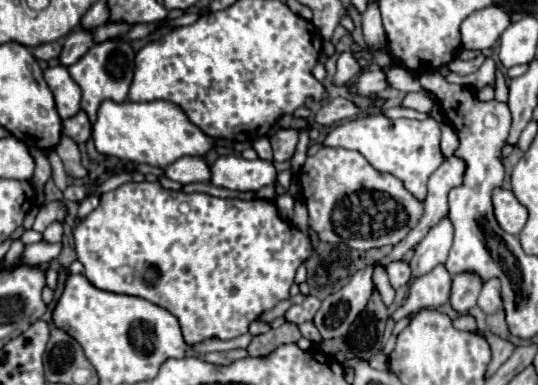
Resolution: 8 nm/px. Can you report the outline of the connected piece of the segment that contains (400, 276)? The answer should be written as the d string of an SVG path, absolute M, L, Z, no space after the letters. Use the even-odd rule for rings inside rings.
M402 261L390 263L390 265L386 267L386 273L388 273L390 285L392 285L394 289L398 289L398 287L406 285L406 283L408 283L408 279L412 277L412 273L410 273L410 267L408 267L406 263L402 263Z

